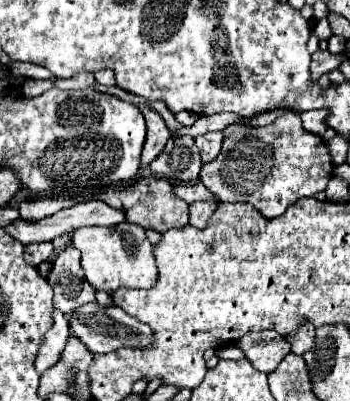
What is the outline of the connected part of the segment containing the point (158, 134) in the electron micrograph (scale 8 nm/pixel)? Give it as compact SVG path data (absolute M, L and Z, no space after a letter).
M141 107L141 113L145 115L145 121L147 121L147 141L143 147L141 163L151 163L153 159L157 159L157 155L161 155L171 133L169 133L169 129L159 113L155 113L149 107Z

